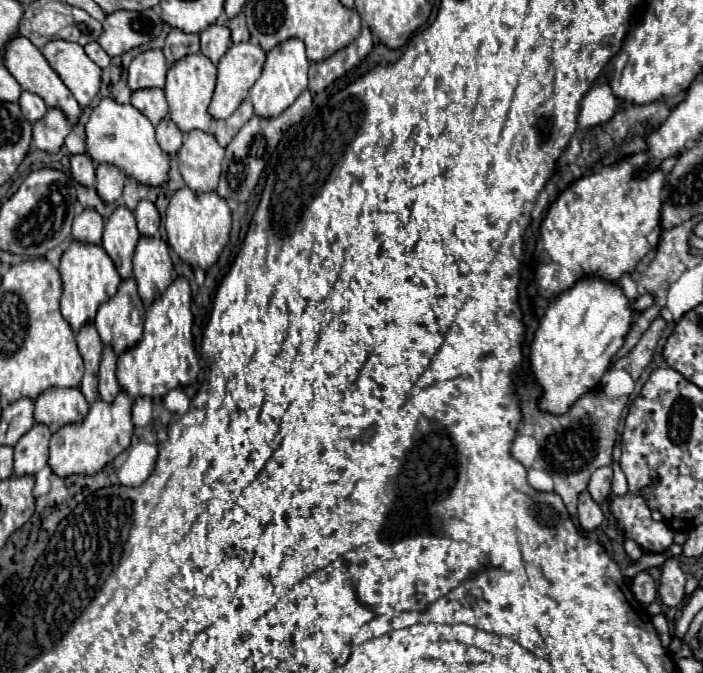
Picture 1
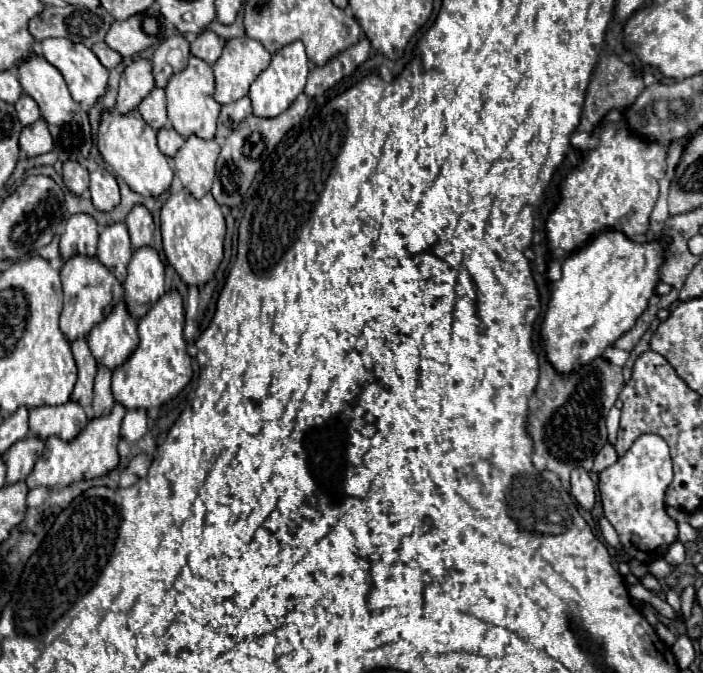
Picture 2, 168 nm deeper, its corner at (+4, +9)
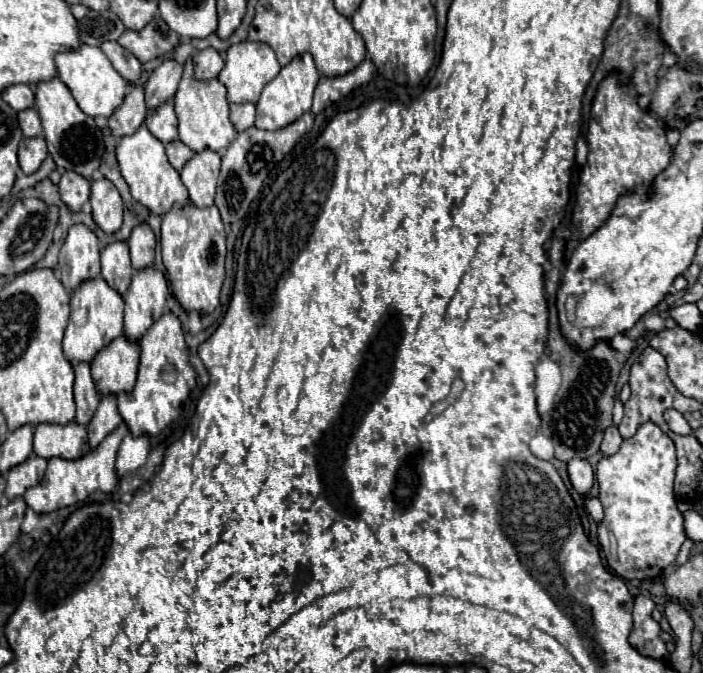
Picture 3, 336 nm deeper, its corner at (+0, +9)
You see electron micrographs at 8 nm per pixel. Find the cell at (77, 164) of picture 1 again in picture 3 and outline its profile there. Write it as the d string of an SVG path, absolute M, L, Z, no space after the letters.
M66 171L58 183L58 191L70 211L80 211L90 197L90 181L74 171Z

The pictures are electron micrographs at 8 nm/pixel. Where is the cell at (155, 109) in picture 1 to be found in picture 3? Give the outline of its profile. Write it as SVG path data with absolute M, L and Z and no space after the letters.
M172 99L166 101L156 113L148 115L146 117L146 127L164 145L174 141L178 137L178 121L176 121L176 113L174 113L174 101Z

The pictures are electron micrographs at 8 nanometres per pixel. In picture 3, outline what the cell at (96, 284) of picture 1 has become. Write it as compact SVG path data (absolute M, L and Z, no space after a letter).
M102 277L82 283L70 297L70 323L64 333L64 357L72 365L78 361L90 363L100 349L122 335L122 317L124 299Z

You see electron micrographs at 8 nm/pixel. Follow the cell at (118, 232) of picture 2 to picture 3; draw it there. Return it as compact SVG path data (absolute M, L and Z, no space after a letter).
M116 241L102 251L100 259L102 259L102 279L120 295L124 295L132 279L128 245L124 241Z

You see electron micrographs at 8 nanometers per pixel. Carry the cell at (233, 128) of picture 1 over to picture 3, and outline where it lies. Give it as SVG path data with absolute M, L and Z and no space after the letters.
M240 103L240 105L230 105L230 121L238 131L246 131L248 127L254 125L254 113L256 107L252 103Z

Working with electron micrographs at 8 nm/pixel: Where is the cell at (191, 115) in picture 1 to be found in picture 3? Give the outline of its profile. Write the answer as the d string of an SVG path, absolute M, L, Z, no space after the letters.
M188 59L184 65L184 73L182 73L182 81L180 87L176 91L174 97L174 105L176 105L176 115L178 115L178 131L180 131L180 141L194 149L196 153L200 151L216 151L220 153L222 149L226 149L234 137L238 135L238 131L234 129L230 117L228 117L228 101L226 101L226 87L218 81L218 79L210 79L210 81L196 81L192 75L192 61Z

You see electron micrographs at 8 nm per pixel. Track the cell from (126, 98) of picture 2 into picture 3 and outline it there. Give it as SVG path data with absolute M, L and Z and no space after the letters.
M136 85L126 95L122 107L110 117L108 129L114 139L122 139L132 135L146 119L146 101L144 101L144 87Z

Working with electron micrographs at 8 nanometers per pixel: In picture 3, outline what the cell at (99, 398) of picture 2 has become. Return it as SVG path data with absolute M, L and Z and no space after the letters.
M102 395L98 411L88 425L90 449L96 449L100 445L100 441L106 435L110 435L120 423L122 423L122 417L120 417L118 407L116 407L116 397L114 395Z

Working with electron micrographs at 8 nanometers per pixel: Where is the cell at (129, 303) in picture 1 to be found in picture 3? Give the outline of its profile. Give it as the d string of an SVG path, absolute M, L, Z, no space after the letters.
M118 337L108 347L104 347L90 363L92 379L98 393L100 395L130 393L136 381L138 355L140 355L138 345L128 341L126 337Z

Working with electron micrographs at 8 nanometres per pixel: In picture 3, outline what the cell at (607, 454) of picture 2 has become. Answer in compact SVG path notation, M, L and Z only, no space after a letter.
M610 425L610 427L606 429L604 439L602 439L602 445L600 445L602 455L612 455L612 453L616 453L618 447L620 447L620 443L622 443L622 437L620 437L616 425Z

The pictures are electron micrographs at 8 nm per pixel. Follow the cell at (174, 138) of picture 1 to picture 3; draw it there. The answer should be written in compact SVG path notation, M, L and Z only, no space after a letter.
M170 141L168 145L166 145L166 155L168 155L168 161L170 161L170 165L176 169L176 171L180 171L182 167L184 167L184 163L194 155L194 151L192 149L188 149L182 141Z

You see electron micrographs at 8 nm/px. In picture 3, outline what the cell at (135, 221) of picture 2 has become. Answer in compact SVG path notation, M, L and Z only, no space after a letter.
M144 223L138 225L128 239L128 249L130 249L130 259L132 259L132 269L134 271L152 267L154 247L156 247L156 239L154 239L152 229Z

